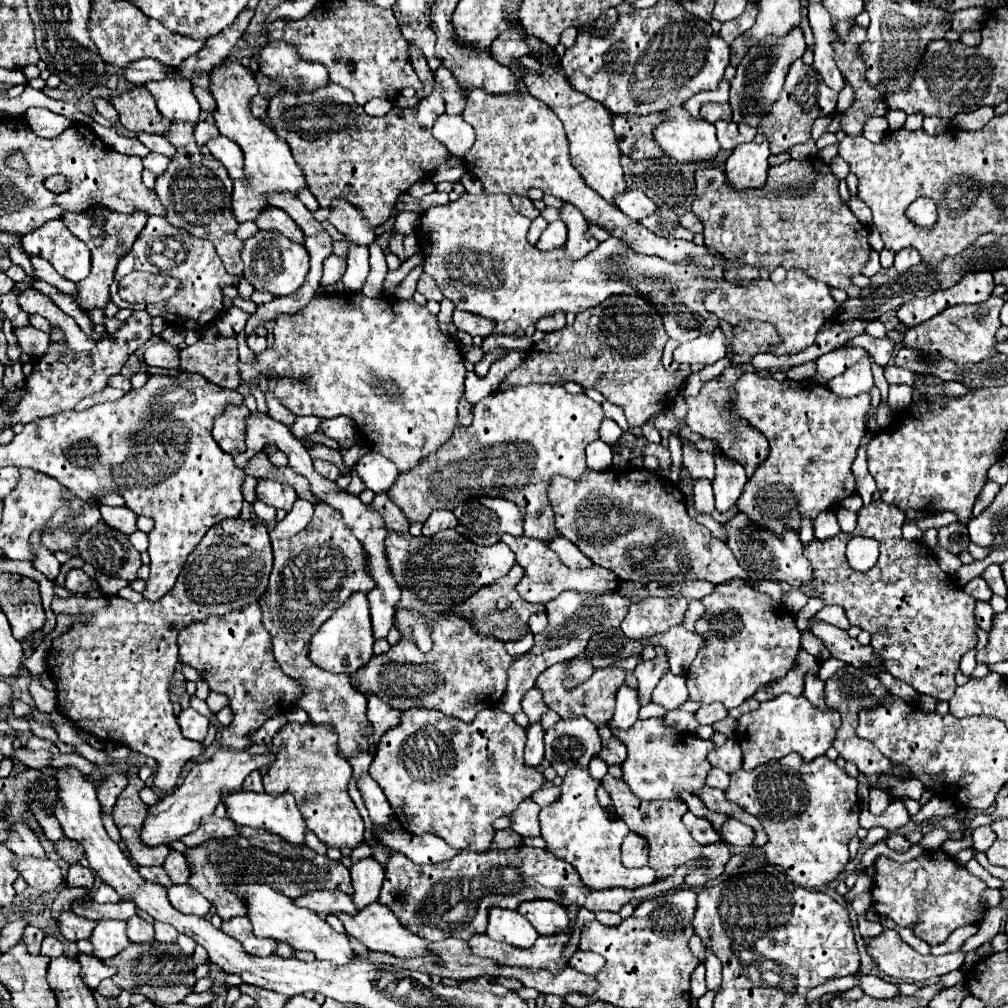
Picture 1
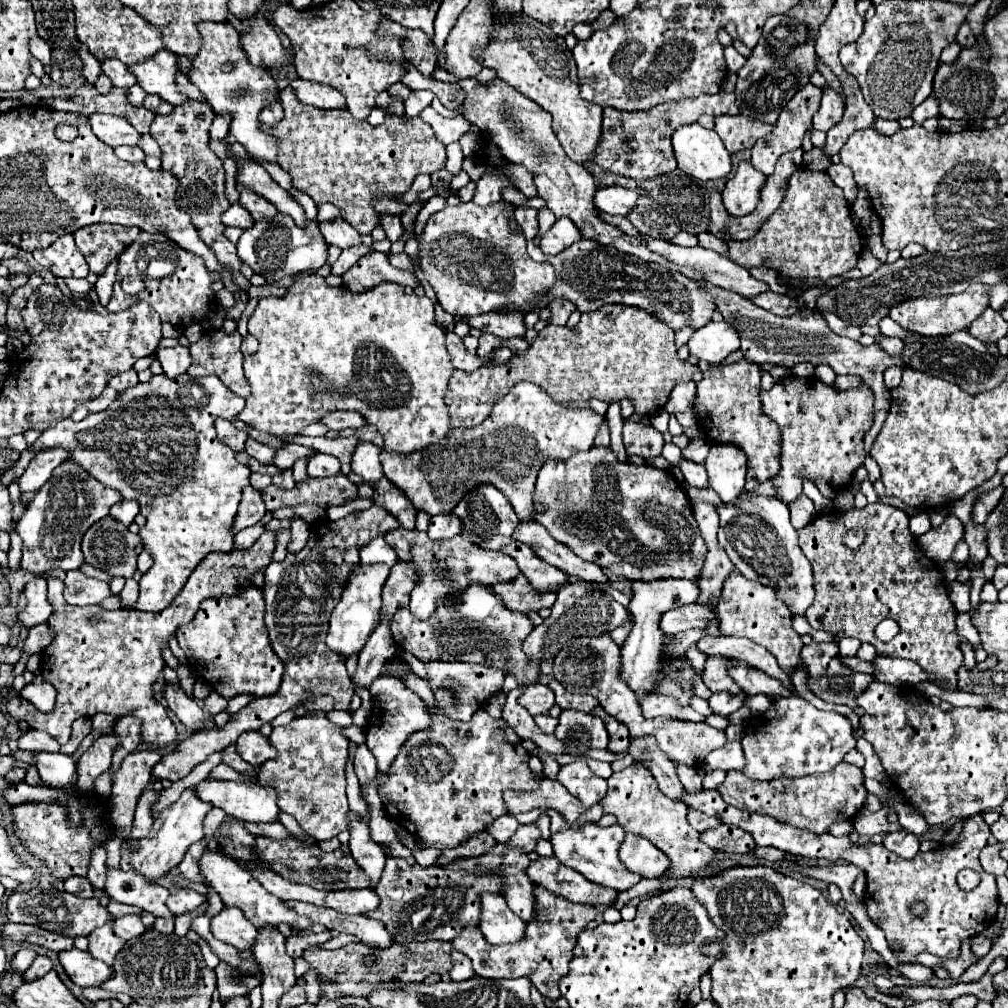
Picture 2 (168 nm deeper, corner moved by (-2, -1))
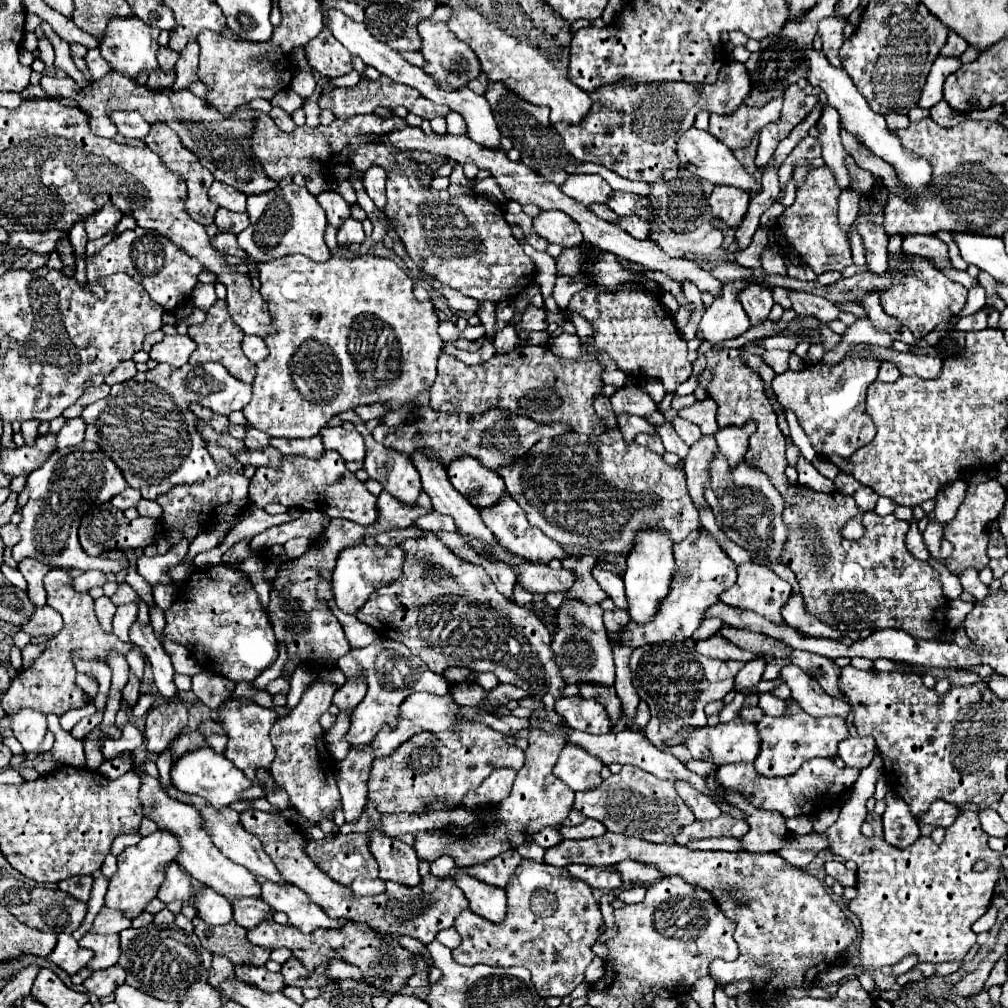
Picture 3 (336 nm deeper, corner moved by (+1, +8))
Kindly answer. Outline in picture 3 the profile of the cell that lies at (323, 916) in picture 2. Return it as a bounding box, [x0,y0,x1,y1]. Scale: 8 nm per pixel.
[258,878,348,932]

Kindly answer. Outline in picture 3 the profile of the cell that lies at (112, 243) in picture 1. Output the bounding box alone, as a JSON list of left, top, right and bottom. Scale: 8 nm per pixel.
[84,206,122,240]

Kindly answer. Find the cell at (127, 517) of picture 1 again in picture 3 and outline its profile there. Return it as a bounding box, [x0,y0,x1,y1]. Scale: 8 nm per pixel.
[110,488,140,510]

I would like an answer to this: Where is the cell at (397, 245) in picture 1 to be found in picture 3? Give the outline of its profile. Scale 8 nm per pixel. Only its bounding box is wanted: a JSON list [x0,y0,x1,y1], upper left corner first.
[364,166,386,210]

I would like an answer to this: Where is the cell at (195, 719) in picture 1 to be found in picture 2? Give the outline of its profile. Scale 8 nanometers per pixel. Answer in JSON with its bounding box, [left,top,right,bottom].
[163,681,205,731]

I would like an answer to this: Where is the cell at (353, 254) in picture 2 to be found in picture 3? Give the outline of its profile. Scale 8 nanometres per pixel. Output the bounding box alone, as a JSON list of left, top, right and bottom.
[338,218,364,248]

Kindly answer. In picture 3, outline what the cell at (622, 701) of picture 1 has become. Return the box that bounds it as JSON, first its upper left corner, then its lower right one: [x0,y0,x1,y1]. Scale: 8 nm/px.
[624,530,676,626]

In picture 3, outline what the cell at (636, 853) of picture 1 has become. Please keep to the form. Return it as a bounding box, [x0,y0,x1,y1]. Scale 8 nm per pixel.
[544,832,856,1000]

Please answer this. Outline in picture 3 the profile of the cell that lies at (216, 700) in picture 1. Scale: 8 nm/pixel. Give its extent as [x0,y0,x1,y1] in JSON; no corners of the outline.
[192,674,236,710]

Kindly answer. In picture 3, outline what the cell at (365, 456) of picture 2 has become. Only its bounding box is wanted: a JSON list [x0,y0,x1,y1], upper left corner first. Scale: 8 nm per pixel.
[320,428,366,462]

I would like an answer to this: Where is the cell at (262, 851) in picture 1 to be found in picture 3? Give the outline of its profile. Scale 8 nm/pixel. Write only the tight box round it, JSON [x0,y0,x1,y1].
[306,834,378,886]

